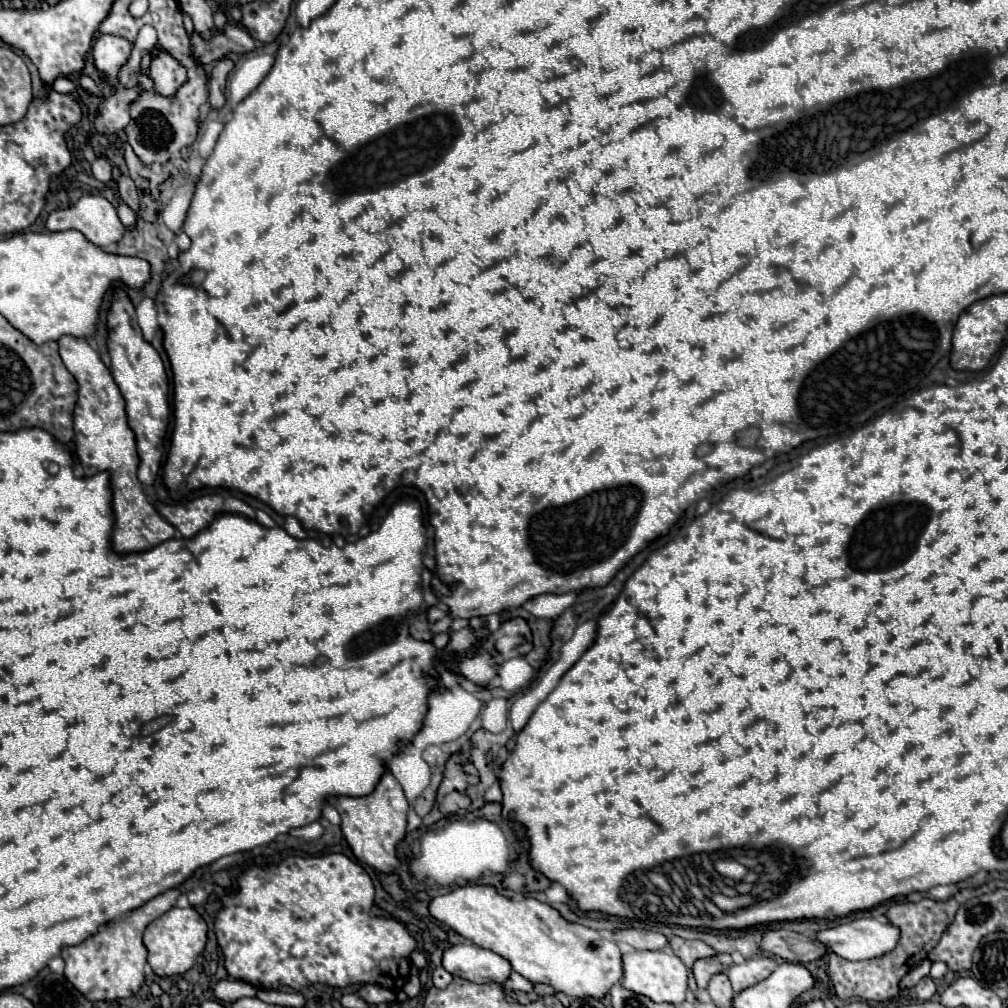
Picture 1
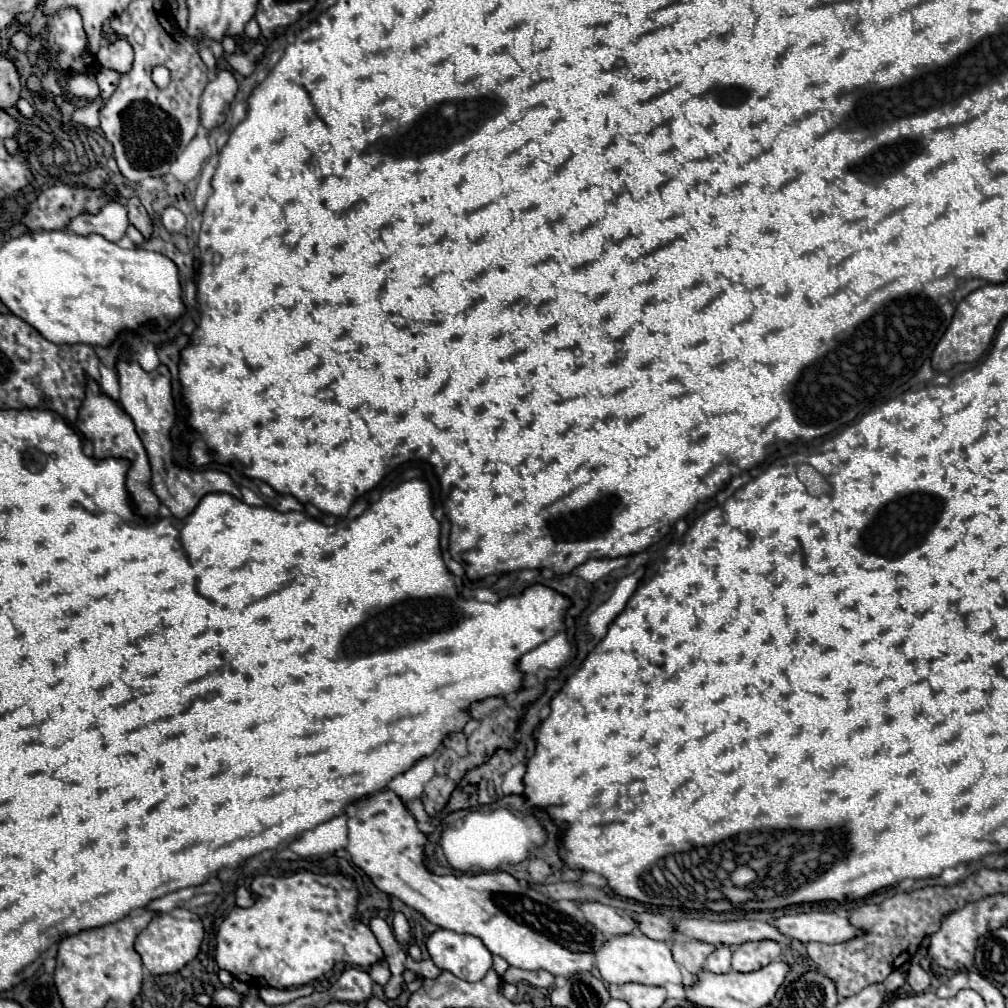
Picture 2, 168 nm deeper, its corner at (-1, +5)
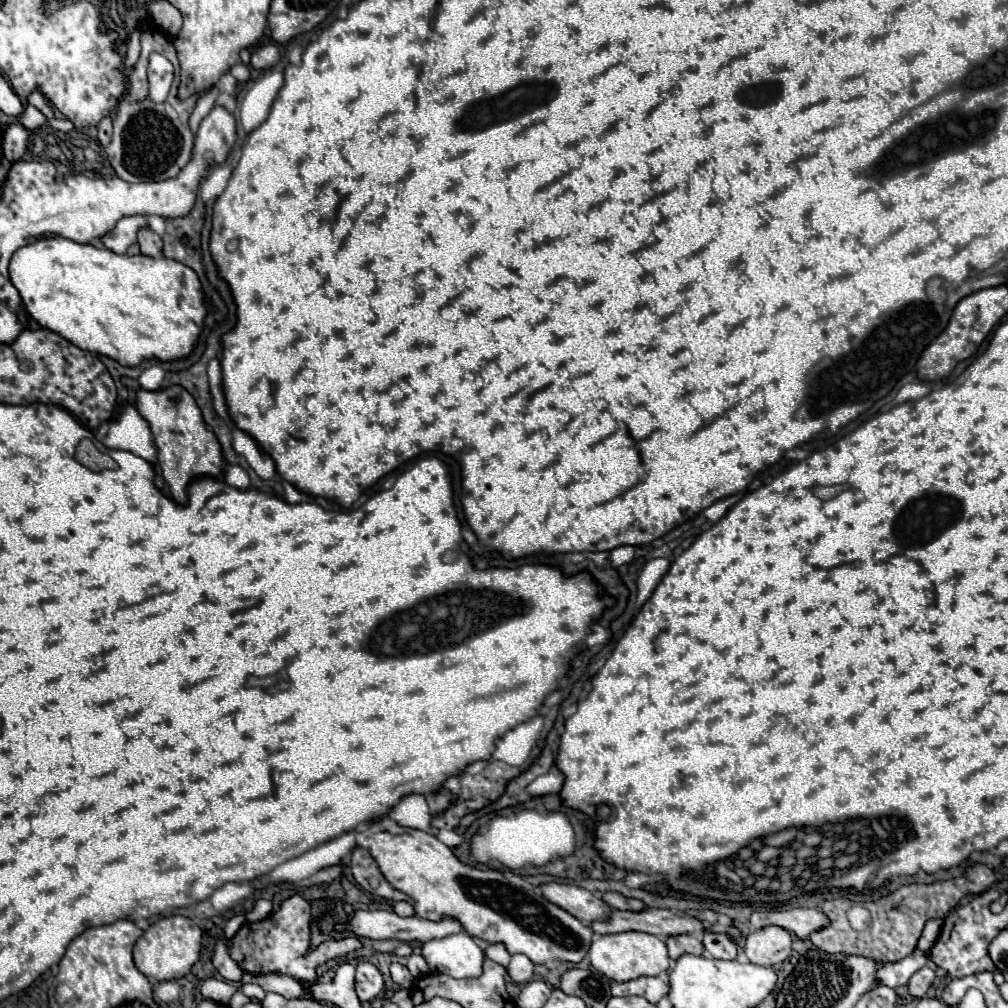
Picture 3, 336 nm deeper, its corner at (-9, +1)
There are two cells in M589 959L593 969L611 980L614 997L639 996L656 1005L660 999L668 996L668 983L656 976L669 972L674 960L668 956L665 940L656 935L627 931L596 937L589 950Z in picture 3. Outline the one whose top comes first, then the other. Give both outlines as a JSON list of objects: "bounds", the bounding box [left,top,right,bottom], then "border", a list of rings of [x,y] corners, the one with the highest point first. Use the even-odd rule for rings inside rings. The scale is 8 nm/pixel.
[{"bounds":[589,931,674,982],"border":[[[627,931],[596,937],[589,950],[593,969],[597,969],[608,980],[614,982],[632,981],[638,977],[656,977],[669,972],[674,963],[668,956],[665,940],[650,933]]]},{"bounds":[611,977,668,1005],"border":[[[638,977],[632,981],[614,982],[611,980],[611,993],[614,997],[644,997],[656,1005],[668,996],[668,983],[662,977]]]}]

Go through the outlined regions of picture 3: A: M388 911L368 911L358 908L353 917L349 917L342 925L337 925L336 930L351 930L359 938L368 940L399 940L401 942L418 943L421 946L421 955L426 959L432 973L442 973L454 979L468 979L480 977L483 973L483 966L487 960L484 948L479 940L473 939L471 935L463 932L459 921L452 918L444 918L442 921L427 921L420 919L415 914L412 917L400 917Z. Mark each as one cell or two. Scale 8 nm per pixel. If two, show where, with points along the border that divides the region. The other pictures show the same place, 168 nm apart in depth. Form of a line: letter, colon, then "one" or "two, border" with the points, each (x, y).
A: two, border (462, 932), (453, 932), (446, 936), (432, 938), (419, 943)

